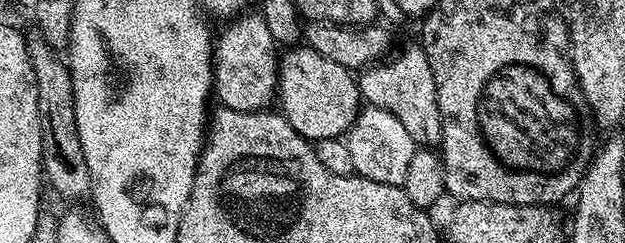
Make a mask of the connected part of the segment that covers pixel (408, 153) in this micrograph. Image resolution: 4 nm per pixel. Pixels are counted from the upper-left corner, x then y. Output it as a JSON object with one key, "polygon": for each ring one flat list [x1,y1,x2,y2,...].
{"polygon":[[366,105,345,135,351,155,353,172,373,182,402,187,406,180,408,163,417,151,417,145,395,115,385,108]]}

